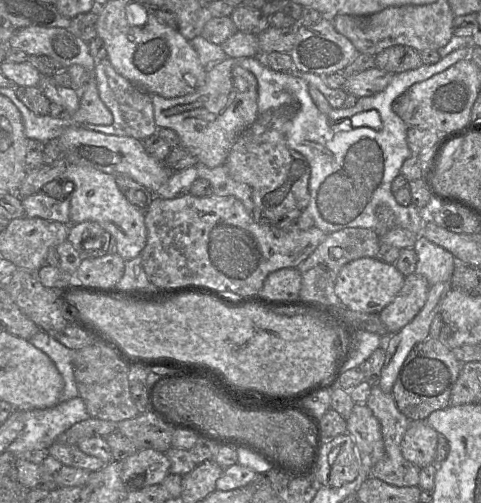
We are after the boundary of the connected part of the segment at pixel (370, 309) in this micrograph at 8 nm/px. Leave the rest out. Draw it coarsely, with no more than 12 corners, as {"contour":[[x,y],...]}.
{"contour":[[363,257],[339,271],[345,308],[379,314],[404,285],[394,264]]}

